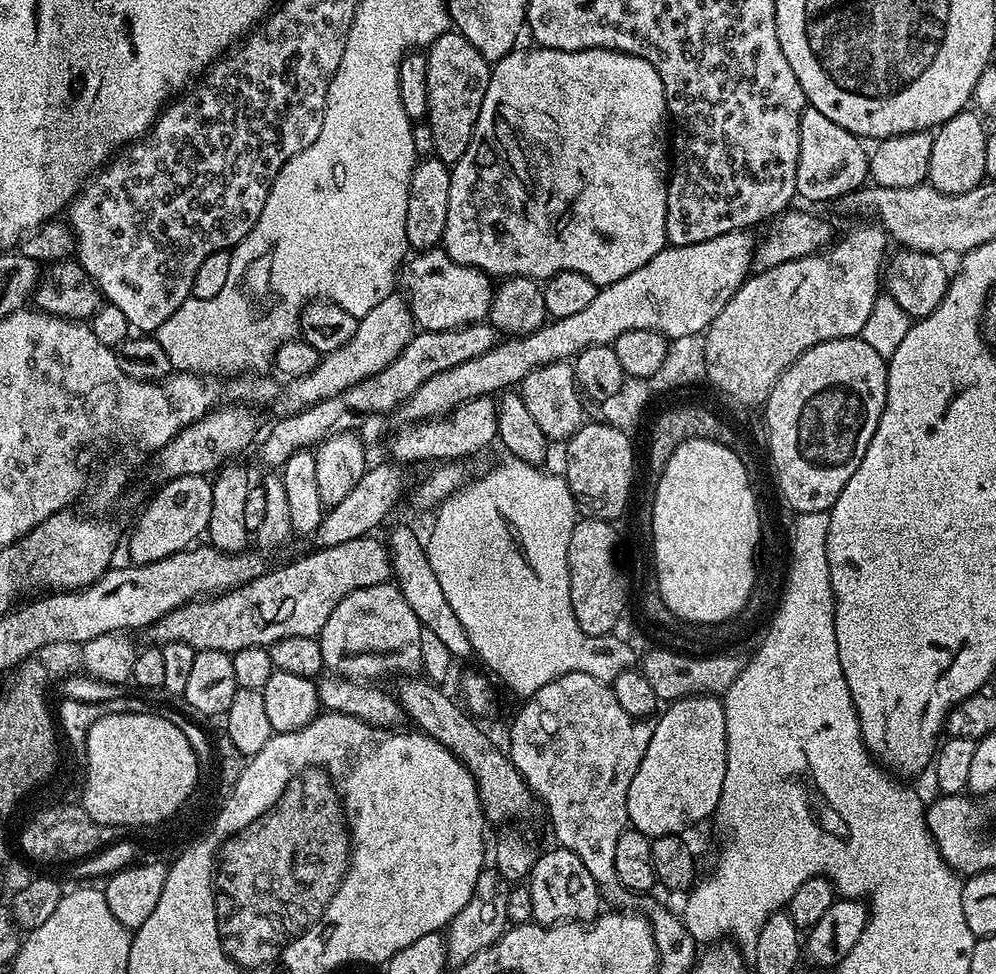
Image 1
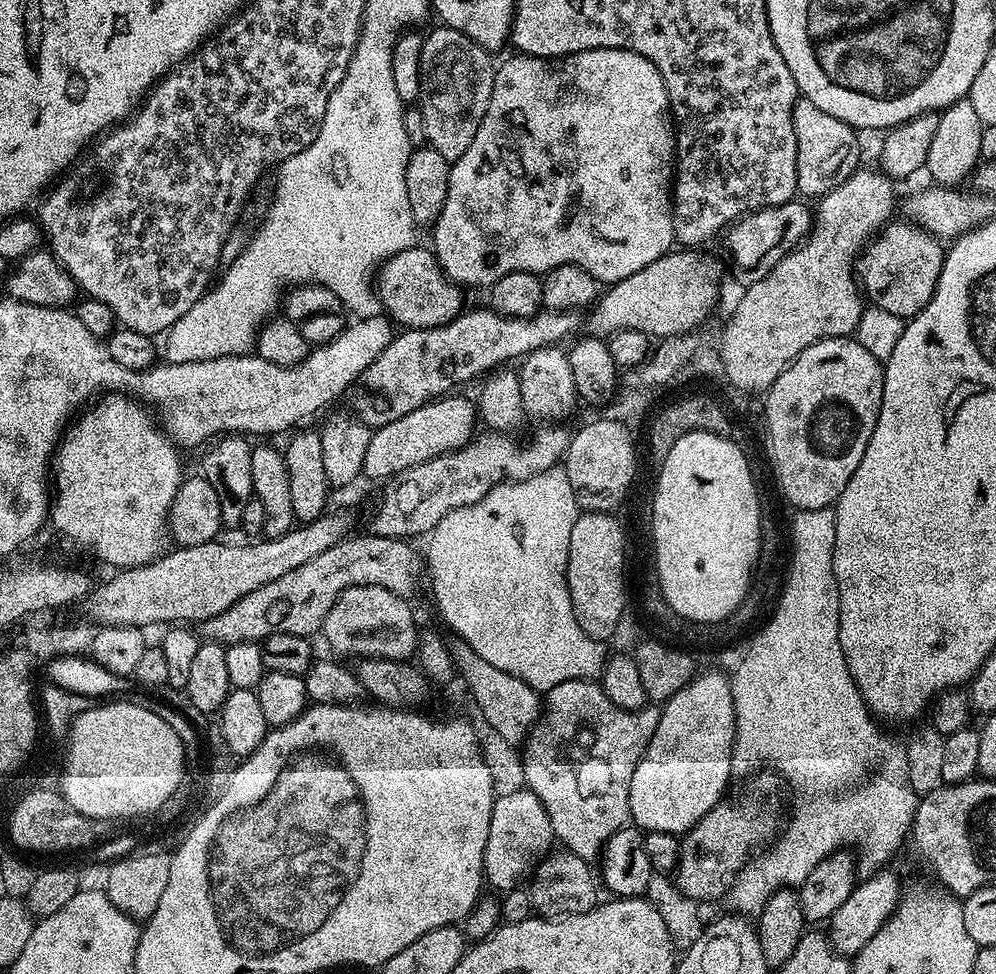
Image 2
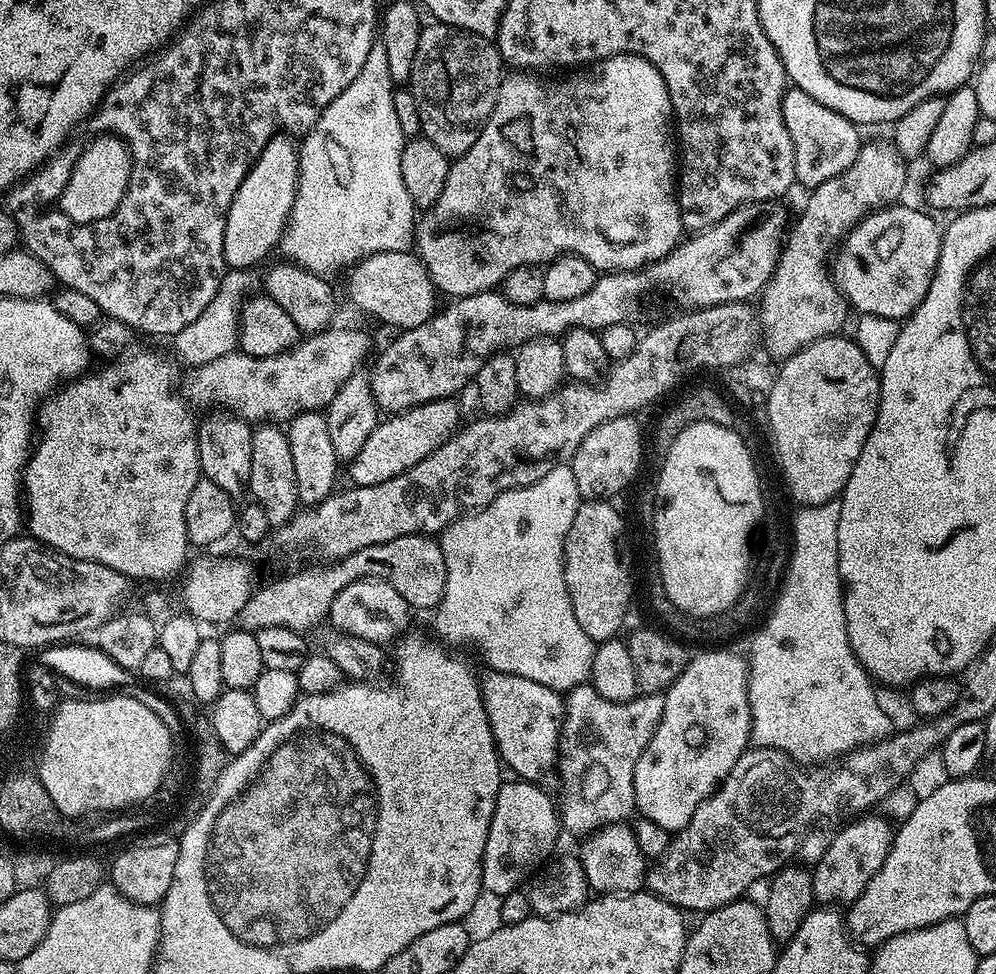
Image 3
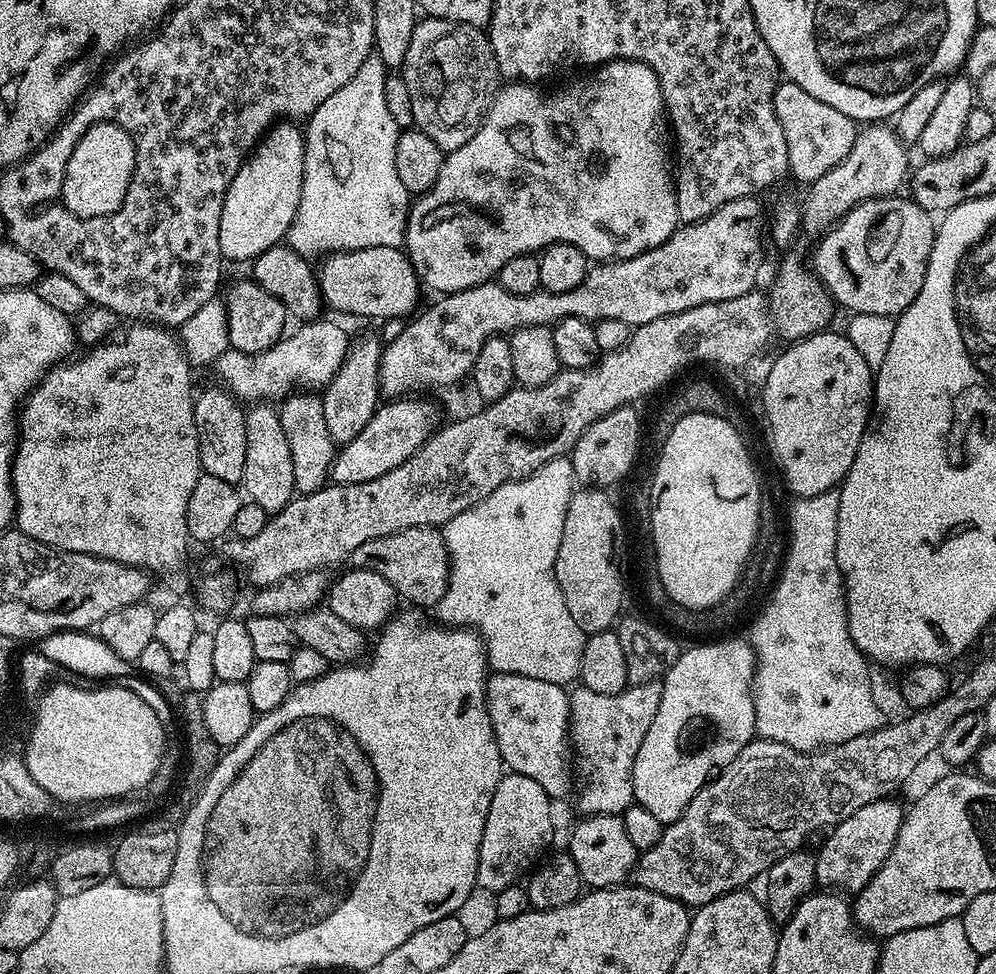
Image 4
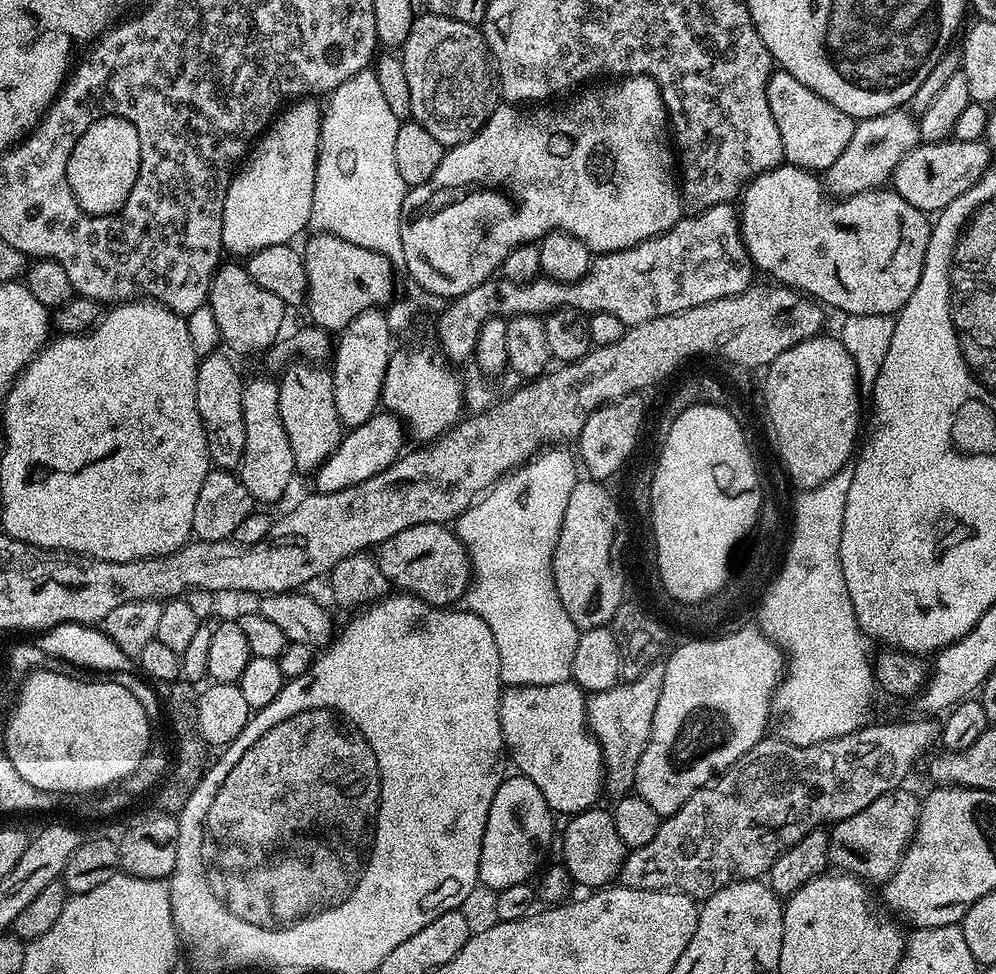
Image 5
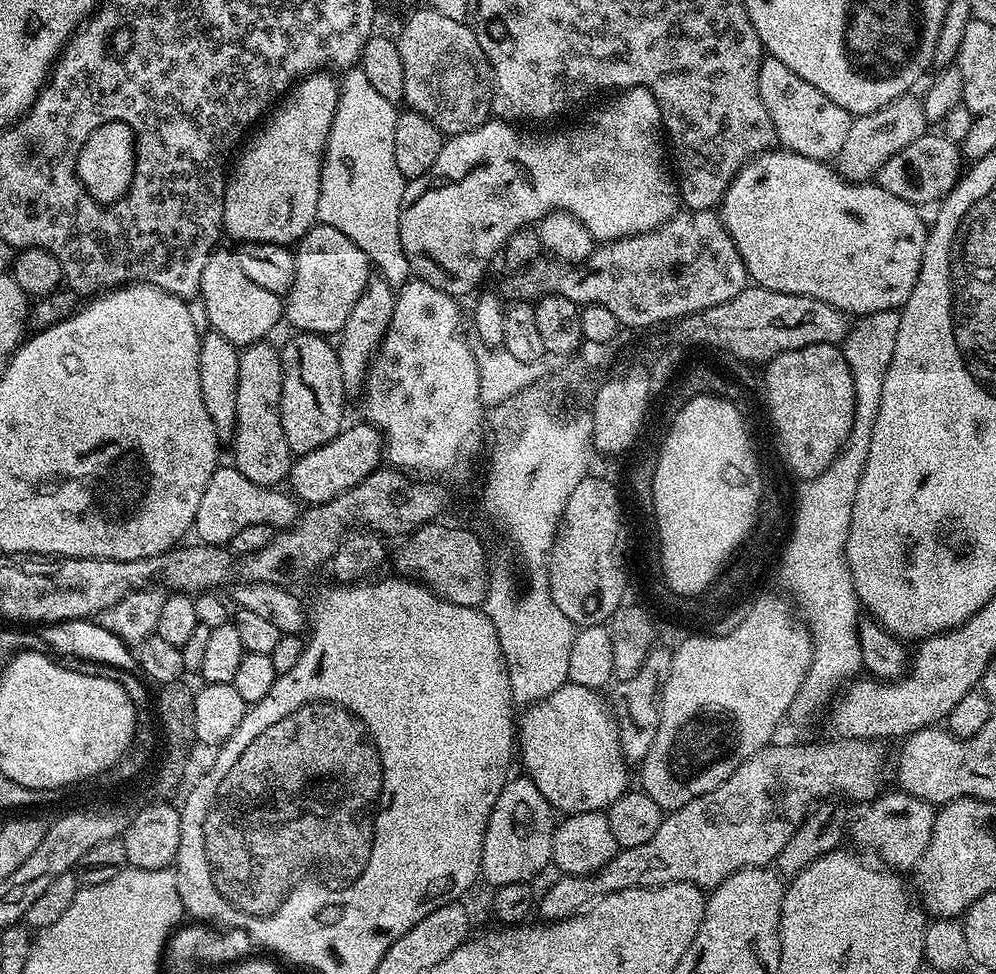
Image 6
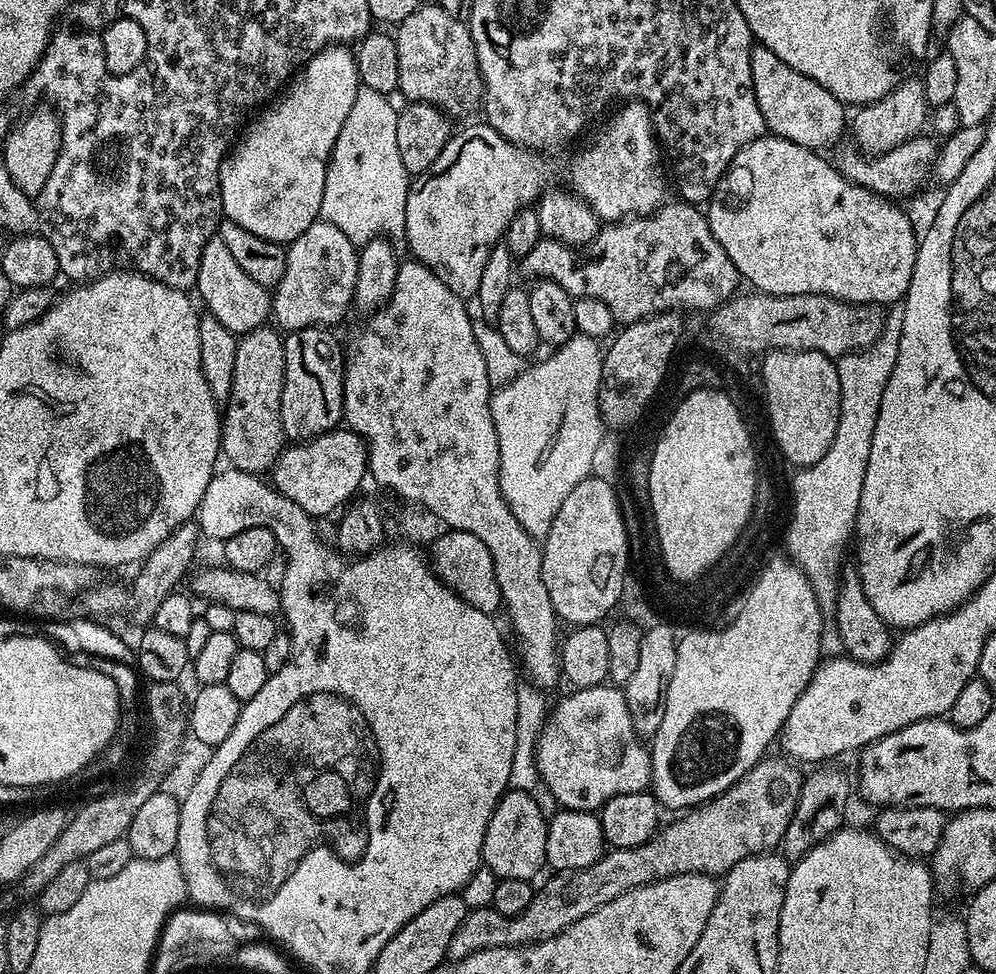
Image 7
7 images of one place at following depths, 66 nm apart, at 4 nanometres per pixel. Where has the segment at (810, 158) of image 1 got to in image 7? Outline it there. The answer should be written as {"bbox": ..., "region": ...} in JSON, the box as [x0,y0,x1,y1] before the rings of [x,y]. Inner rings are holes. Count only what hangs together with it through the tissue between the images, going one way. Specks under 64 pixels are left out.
{"bbox":[752,46,846,150],"region":[[[763,46],[752,49],[752,73],[754,74],[754,98],[758,98],[758,110],[762,110],[764,127],[769,133],[786,142],[806,146],[813,150],[825,150],[846,132],[846,106],[826,86],[818,86],[814,78],[798,74],[794,66],[786,66],[774,50]]]}

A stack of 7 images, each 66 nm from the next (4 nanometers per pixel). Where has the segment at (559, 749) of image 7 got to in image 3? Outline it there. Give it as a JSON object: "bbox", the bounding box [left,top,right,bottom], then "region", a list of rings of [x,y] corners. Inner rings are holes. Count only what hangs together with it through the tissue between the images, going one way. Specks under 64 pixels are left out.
{"bbox":[478,670,564,782],"region":[[[484,670],[484,673],[479,673],[478,685],[480,688],[480,697],[484,703],[484,709],[486,710],[486,718],[490,722],[490,730],[492,731],[492,737],[496,743],[496,751],[500,753],[500,759],[519,779],[530,780],[533,782],[539,781],[540,775],[547,770],[548,767],[553,767],[553,764],[558,758],[558,743],[560,741],[560,722],[564,718],[564,702],[561,693],[553,690],[550,686],[542,686],[542,682],[530,682],[530,678],[522,678],[518,674],[506,674],[505,672],[493,672],[491,670]]]}

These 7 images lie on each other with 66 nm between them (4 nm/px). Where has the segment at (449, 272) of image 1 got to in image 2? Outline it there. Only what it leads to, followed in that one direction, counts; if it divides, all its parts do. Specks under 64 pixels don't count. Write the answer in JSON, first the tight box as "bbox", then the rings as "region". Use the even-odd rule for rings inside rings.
{"bbox":[374,246,465,329],"region":[[[413,246],[394,254],[380,265],[374,287],[380,298],[380,307],[397,325],[405,329],[433,328],[450,322],[465,311],[461,285],[455,284],[436,261],[431,247]]]}

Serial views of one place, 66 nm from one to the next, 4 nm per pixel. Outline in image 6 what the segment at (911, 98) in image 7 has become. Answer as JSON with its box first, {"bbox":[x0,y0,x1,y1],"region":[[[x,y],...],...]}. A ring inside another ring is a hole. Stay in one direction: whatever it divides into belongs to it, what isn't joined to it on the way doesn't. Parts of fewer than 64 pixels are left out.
{"bbox":[834,95,929,184],"region":[[[919,95],[899,96],[894,102],[882,106],[865,116],[855,117],[846,134],[846,142],[836,155],[834,167],[847,181],[862,184],[871,181],[879,173],[882,165],[890,162],[898,150],[906,150],[910,142],[925,135],[929,127],[924,113],[924,102]]]}

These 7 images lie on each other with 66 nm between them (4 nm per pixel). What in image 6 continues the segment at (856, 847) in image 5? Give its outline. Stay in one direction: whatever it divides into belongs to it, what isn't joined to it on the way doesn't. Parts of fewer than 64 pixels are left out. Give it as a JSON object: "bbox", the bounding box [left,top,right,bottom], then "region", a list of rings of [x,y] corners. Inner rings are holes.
{"bbox":[860,791,937,870],"region":[[[885,791],[867,805],[860,820],[860,836],[880,855],[879,863],[892,870],[915,869],[917,862],[930,846],[930,834],[934,830],[937,809],[922,798],[914,798],[908,792]]]}

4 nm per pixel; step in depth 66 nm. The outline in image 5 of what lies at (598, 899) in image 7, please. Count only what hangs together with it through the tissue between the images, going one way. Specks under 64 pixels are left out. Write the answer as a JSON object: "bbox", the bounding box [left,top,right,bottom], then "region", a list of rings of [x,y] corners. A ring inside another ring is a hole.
{"bbox":[619,719,942,902],"region":[[[920,719],[924,720],[906,720],[902,724],[872,724],[873,722],[868,722],[857,732],[851,732],[845,736],[839,736],[833,740],[818,742],[810,746],[794,746],[790,742],[779,738],[759,740],[753,748],[746,750],[746,754],[742,754],[742,758],[738,758],[738,762],[734,762],[725,772],[720,773],[711,784],[707,784],[707,786],[700,788],[694,794],[690,794],[688,801],[675,814],[663,817],[658,826],[658,834],[654,834],[654,839],[646,842],[646,846],[631,849],[625,855],[624,865],[620,867],[619,883],[630,890],[684,892],[687,896],[691,896],[693,900],[700,902],[707,897],[713,896],[718,890],[722,890],[739,880],[761,879],[770,870],[770,866],[774,866],[776,859],[786,850],[790,850],[790,846],[794,846],[794,842],[802,842],[802,838],[806,834],[810,834],[818,827],[828,826],[835,821],[850,818],[854,814],[858,814],[858,810],[866,810],[866,806],[870,806],[870,802],[874,802],[874,798],[882,798],[882,794],[892,792],[895,788],[899,788],[905,783],[904,779],[911,774],[912,767],[920,759],[922,759],[921,761],[925,759],[924,751],[932,743],[935,745],[940,738],[942,724],[939,719]]]}

